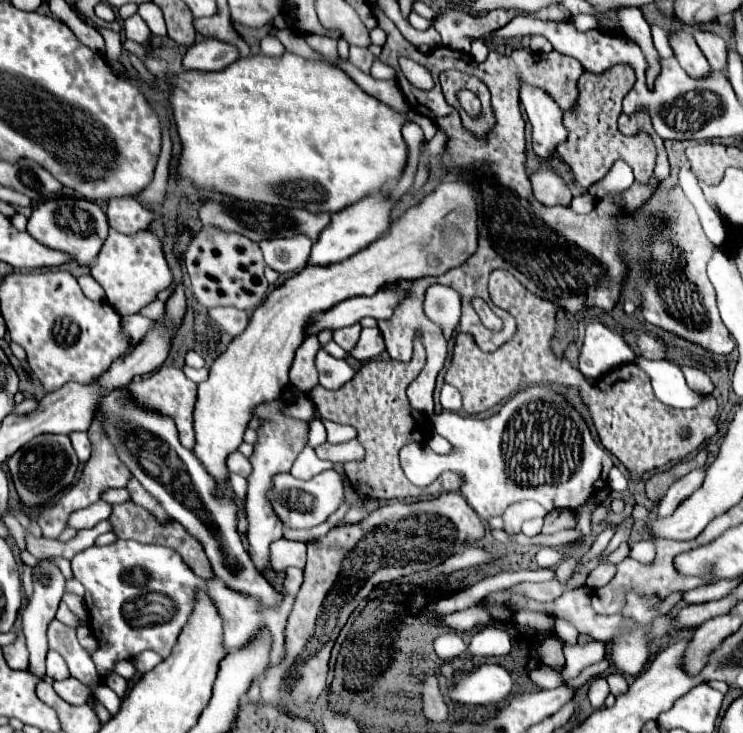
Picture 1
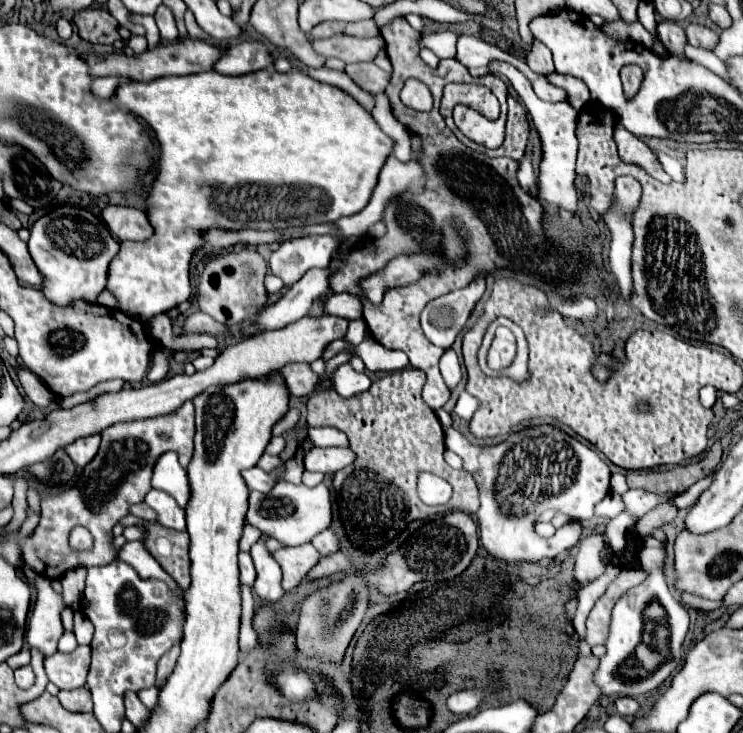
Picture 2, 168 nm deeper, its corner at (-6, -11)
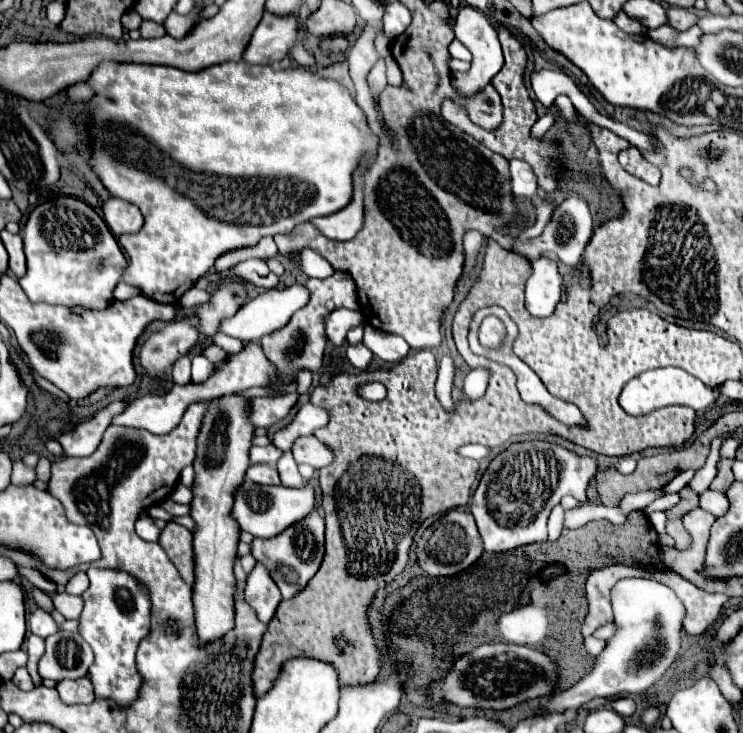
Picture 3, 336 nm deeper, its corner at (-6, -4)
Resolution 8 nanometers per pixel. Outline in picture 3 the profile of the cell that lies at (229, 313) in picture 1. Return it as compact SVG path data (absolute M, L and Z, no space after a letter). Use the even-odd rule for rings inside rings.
M186 315L180 321L170 321L158 333L154 333L140 351L142 367L152 375L162 375L176 359L186 355L198 339L198 315Z

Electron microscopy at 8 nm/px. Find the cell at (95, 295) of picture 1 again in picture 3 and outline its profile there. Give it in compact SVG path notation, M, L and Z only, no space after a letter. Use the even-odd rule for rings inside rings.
M120 281L120 283L116 285L116 289L114 289L114 299L118 299L118 301L126 301L126 299L134 297L136 293L138 293L136 289L130 289L124 281Z

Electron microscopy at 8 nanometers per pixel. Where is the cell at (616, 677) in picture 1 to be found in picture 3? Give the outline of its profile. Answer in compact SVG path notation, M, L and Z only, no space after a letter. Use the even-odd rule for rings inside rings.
M620 697L620 699L614 699L614 701L612 701L612 709L614 709L618 715L622 715L622 717L630 717L630 715L634 715L634 711L636 711L636 703L634 703L632 697Z

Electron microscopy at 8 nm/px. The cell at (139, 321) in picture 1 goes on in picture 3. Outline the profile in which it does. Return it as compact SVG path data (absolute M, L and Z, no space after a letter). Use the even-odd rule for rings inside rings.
M290 285L290 287L284 287L282 291L280 289L270 289L270 291L264 291L260 293L256 299L248 301L234 317L228 317L220 323L218 327L218 333L224 333L224 335L230 335L230 337L236 337L240 341L260 341L264 335L268 333L274 333L276 329L282 329L290 317L302 309L302 305L308 305L308 299L310 299L310 291L308 287L304 285Z

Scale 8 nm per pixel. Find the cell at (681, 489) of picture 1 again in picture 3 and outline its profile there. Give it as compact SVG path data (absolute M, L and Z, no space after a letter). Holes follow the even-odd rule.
M622 579L612 589L612 611L614 611L616 633L606 641L606 647L596 657L594 669L586 673L574 687L556 695L548 703L548 707L538 711L536 715L548 715L564 709L582 707L594 697L646 693L676 661L680 651L680 633L686 609L672 589L654 579ZM644 649L650 651L660 649L658 659L652 661L650 665L644 665L640 661Z

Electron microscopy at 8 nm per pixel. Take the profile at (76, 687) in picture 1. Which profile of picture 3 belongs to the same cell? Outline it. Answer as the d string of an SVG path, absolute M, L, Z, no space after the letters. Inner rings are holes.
M80 677L80 679L74 679L74 681L60 681L56 685L58 693L60 693L60 699L64 703L92 703L96 697L94 697L94 689L92 689L92 683L88 677Z

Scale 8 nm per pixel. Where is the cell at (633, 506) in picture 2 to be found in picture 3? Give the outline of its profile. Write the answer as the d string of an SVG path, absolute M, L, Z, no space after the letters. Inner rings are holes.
M726 437L714 439L714 445L712 445L712 453L710 453L710 457L708 457L704 467L698 469L696 471L696 474L692 478L690 487L696 487L696 492L698 494L708 489L711 482L716 476L716 465L718 463L718 449L720 449L720 443L722 443L724 439L726 439Z

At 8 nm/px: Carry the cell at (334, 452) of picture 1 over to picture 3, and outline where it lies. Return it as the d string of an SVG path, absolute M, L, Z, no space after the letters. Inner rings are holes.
M314 435L296 439L292 453L296 463L306 463L312 465L314 469L322 469L334 461L334 451L328 449L328 445L318 441Z

